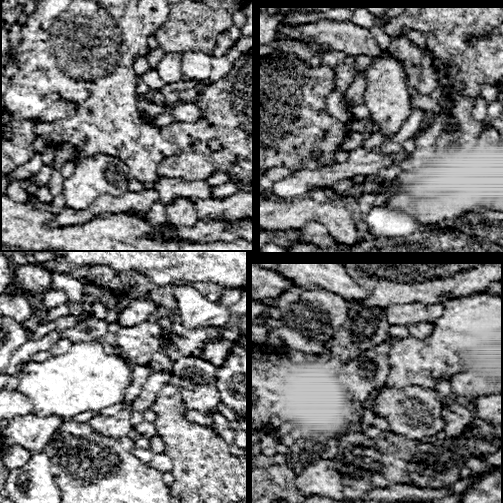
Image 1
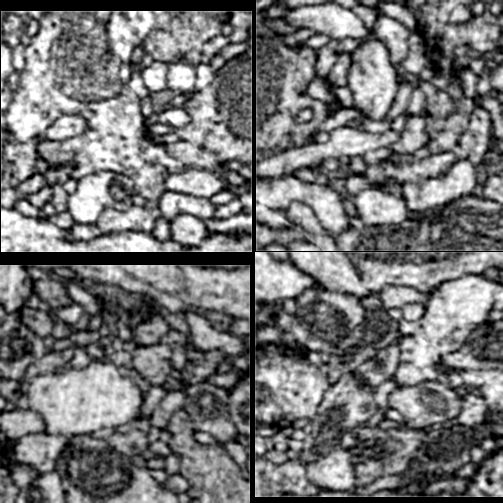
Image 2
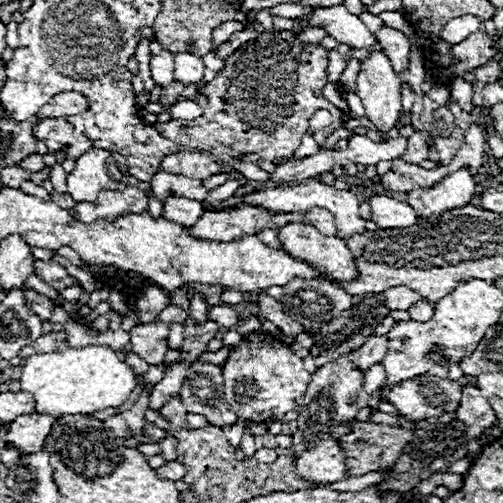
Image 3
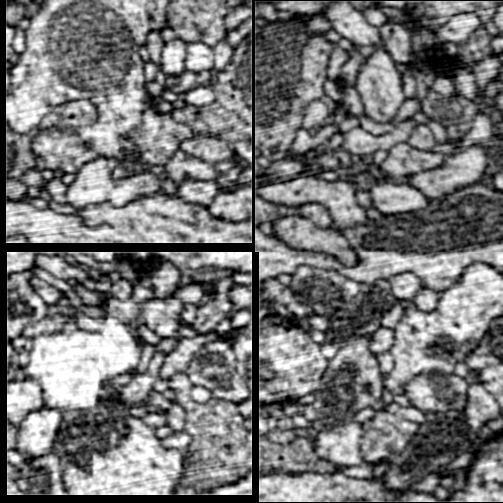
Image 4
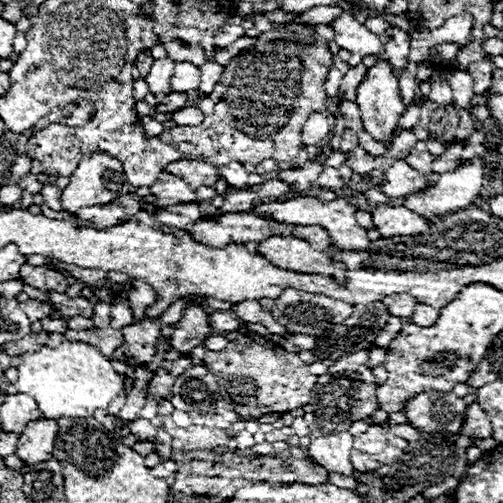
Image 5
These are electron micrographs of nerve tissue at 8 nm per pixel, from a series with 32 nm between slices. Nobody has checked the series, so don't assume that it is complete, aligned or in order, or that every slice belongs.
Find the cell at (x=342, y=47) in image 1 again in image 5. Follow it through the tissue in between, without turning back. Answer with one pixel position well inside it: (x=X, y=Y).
(x=348, y=34)

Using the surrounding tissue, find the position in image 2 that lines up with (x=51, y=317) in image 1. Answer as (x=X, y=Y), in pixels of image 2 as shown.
(x=68, y=333)

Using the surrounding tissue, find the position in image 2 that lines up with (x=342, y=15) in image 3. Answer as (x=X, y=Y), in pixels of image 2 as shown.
(x=335, y=10)

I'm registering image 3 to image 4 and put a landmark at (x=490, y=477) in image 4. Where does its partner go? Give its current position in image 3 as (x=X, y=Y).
(x=485, y=482)

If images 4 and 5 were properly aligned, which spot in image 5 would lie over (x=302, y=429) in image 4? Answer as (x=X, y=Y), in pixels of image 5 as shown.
(x=291, y=439)

